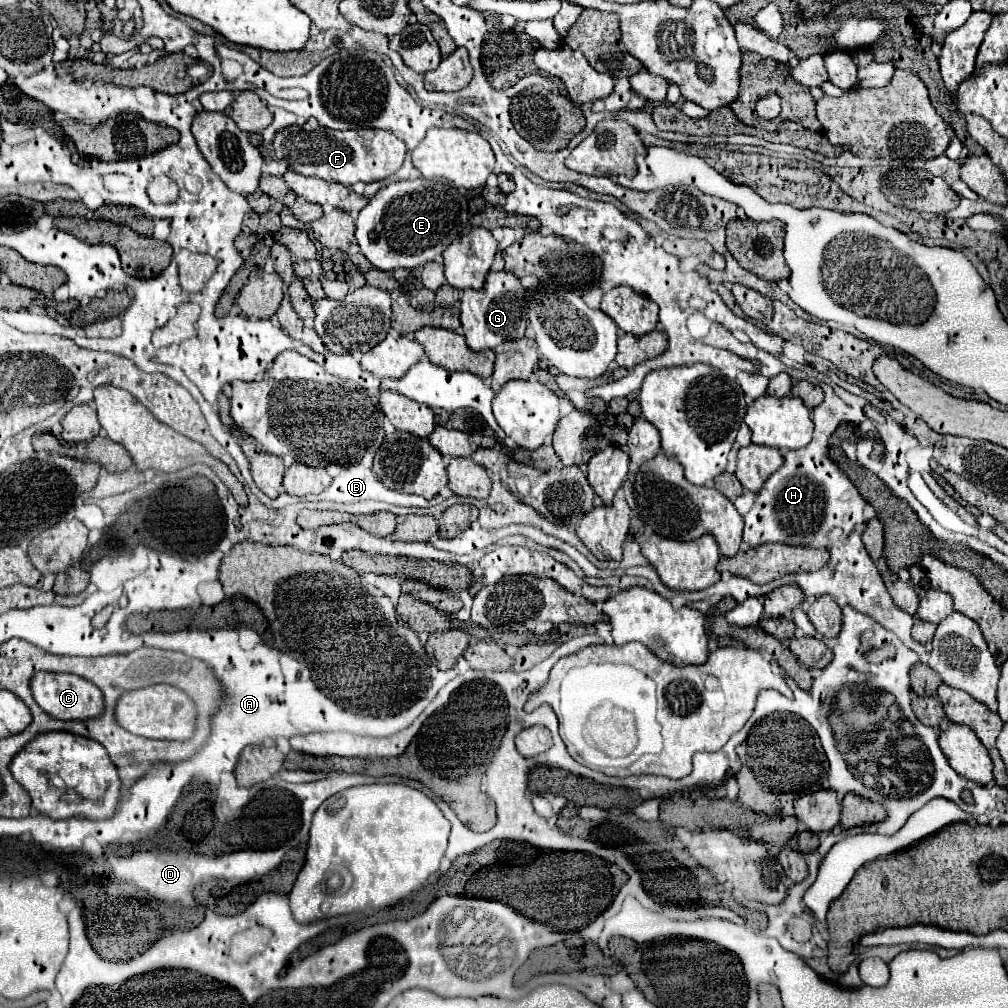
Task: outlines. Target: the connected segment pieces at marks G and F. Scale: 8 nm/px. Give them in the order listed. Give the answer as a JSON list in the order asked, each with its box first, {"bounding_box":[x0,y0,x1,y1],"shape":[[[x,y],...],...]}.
[{"bounding_box":[460,271,526,351],"shape":[[[490,271],[482,289],[466,289],[460,301],[460,321],[464,327],[466,343],[472,351],[496,349],[500,343],[508,339],[524,337],[526,329],[526,311],[524,311],[524,295],[526,289],[520,285],[518,277],[506,271]]]},{"bounding_box":[272,119,406,185],"shape":[[[308,119],[302,127],[288,127],[278,131],[272,145],[272,157],[278,163],[286,163],[288,169],[300,175],[314,175],[324,181],[336,181],[342,185],[354,185],[358,181],[372,183],[394,175],[404,161],[406,143],[394,133],[384,129],[352,129],[332,131],[322,127],[316,119]]]}]

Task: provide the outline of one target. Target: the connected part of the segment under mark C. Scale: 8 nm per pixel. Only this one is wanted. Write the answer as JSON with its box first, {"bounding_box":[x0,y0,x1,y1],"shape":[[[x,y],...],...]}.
{"bounding_box":[30,671,104,721],"shape":[[[38,671],[32,675],[30,681],[30,691],[34,701],[38,703],[38,707],[42,711],[46,711],[50,717],[56,719],[76,719],[76,721],[84,721],[84,719],[92,719],[98,717],[104,709],[104,701],[102,701],[102,693],[96,685],[92,685],[90,681],[78,677],[78,675],[70,675],[70,673],[50,673],[50,671]]]}

